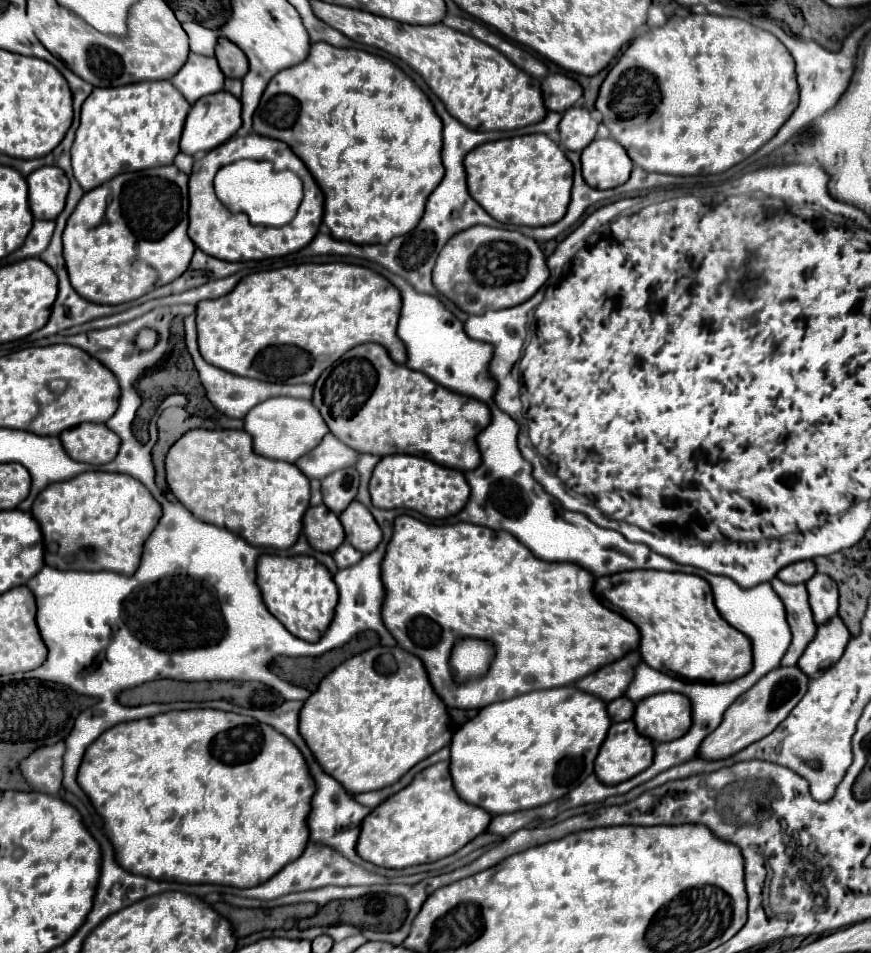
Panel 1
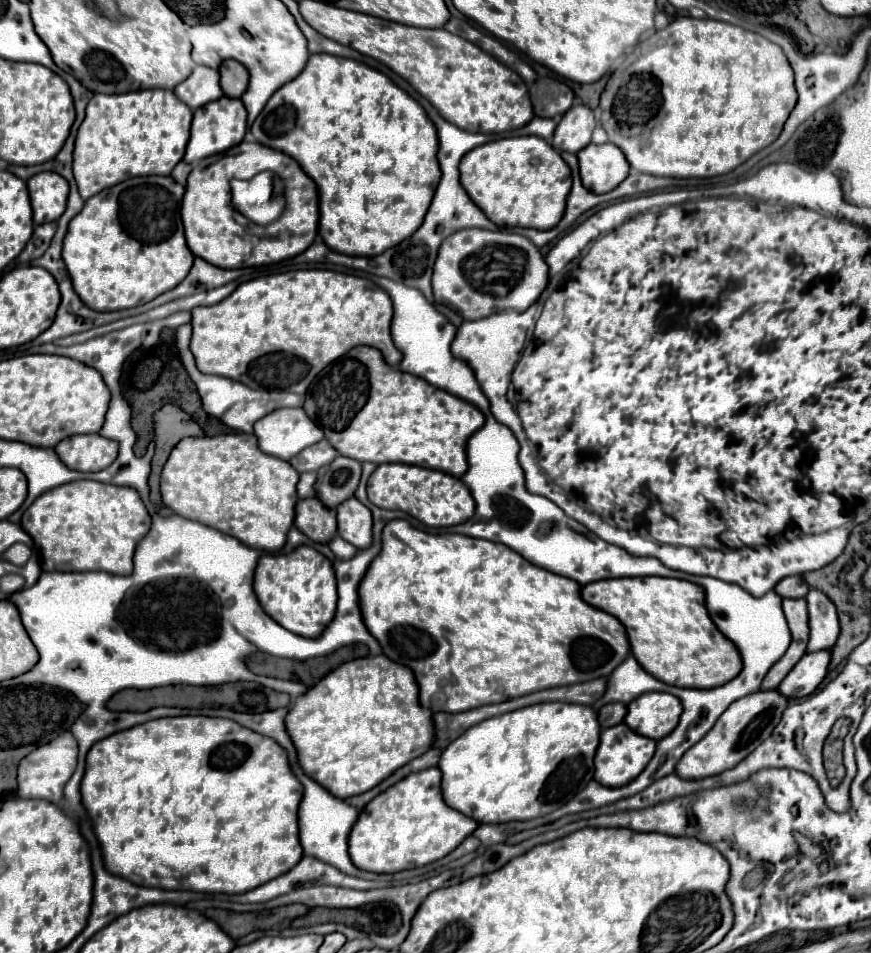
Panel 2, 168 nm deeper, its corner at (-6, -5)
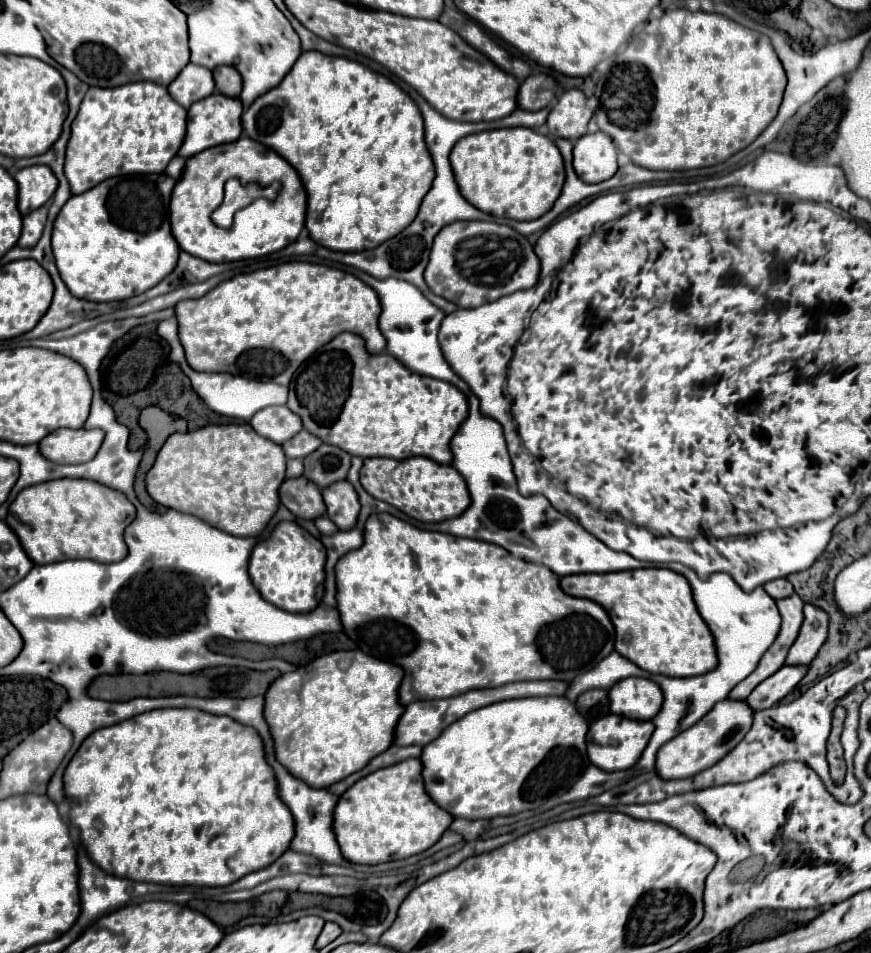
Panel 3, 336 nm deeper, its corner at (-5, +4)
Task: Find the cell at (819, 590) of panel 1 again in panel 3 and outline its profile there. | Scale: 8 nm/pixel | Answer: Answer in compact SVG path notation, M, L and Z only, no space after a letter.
M804 605L804 623L794 645L788 651L784 665L810 665L810 661L816 657L818 649L826 641L826 635L828 615L814 605Z

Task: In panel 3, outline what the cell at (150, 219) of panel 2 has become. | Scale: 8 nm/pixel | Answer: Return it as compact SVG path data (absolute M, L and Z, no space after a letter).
M168 175L112 177L94 189L74 195L62 207L52 229L52 253L68 291L86 301L122 301L158 285L178 261L180 249L170 233L168 201L176 181Z

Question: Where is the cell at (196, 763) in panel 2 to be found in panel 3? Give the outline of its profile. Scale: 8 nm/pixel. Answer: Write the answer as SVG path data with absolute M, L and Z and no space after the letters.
M154 709L122 723L102 727L88 735L84 743L78 747L76 755L70 759L64 771L64 797L70 805L70 823L78 827L80 841L86 847L86 853L92 863L102 867L102 871L110 875L118 875L130 881L144 883L160 883L160 885L196 885L196 887L226 887L248 875L250 871L258 871L268 867L290 847L290 839L294 837L294 821L290 809L278 799L278 791L274 791L274 773L264 759L262 739L250 727L242 727L242 723L234 723L234 719L226 719L220 715L206 715L198 709Z

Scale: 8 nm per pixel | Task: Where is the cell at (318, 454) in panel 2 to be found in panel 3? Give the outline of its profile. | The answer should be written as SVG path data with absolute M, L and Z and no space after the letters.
M302 429L298 435L282 443L282 451L286 457L306 457L310 451L314 451L322 441L314 435L310 435L306 429Z

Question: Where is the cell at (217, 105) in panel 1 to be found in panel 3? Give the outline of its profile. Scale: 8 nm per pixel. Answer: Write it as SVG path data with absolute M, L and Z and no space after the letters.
M212 93L210 97L194 103L188 109L188 131L186 131L186 137L184 137L184 143L178 151L178 155L188 159L204 149L210 149L210 147L216 147L222 143L232 143L242 133L240 115L242 115L242 103L238 99L226 99L226 95L222 95L222 93Z

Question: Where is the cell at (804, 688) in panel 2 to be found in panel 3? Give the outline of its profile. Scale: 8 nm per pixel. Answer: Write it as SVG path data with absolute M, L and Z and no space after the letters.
M782 667L768 679L764 679L748 697L746 703L752 711L762 711L784 699L806 675L806 667Z

